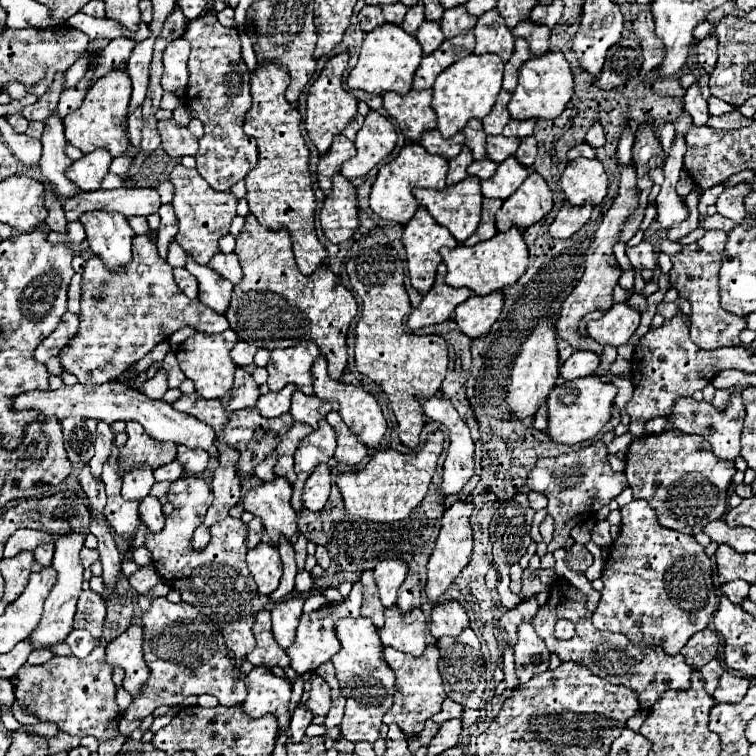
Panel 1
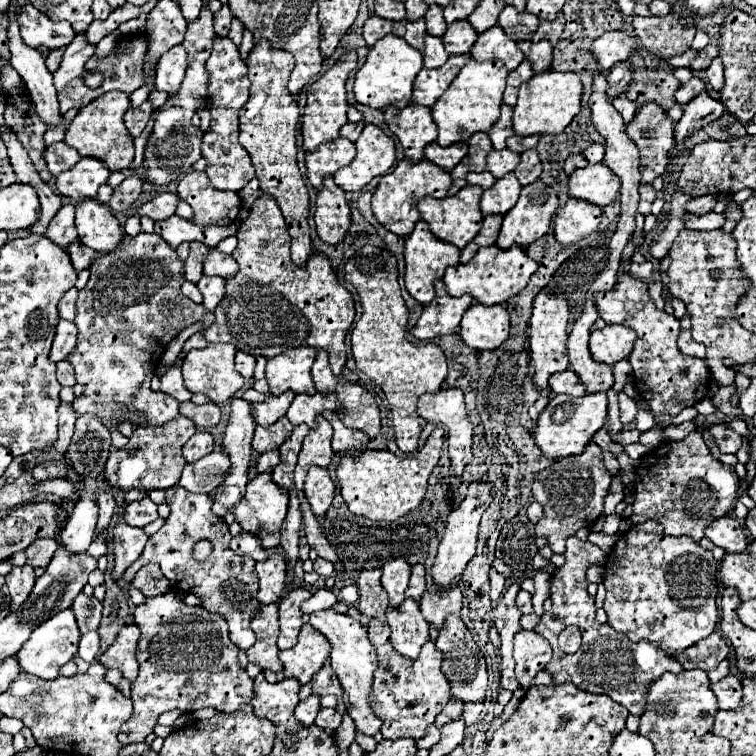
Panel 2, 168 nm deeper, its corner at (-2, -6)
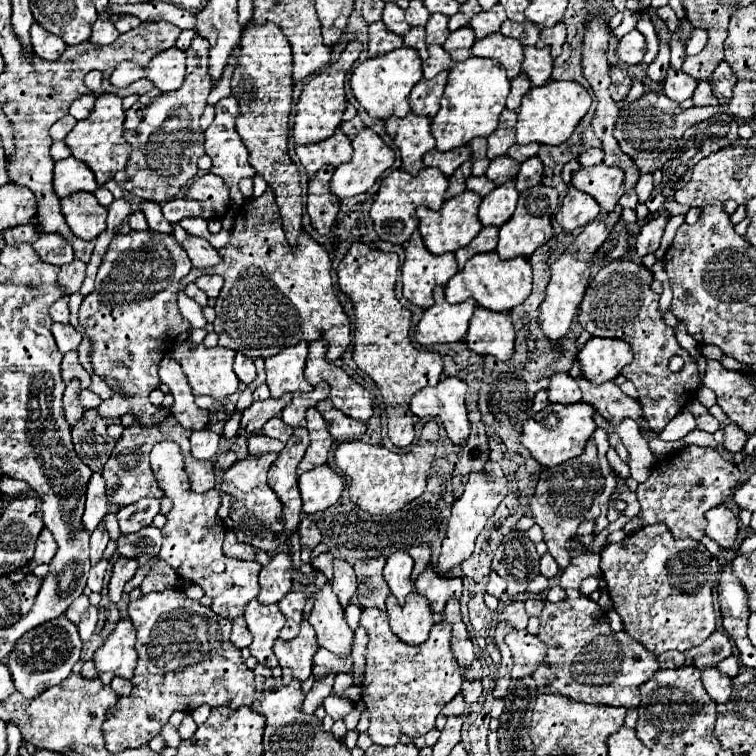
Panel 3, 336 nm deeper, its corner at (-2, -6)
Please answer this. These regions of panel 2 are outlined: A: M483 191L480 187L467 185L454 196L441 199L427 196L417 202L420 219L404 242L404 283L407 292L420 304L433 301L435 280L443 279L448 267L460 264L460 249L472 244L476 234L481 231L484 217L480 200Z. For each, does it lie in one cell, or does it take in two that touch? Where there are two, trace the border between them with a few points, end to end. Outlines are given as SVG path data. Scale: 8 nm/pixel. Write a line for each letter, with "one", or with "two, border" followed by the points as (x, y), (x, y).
A: two, border (420, 219), (427, 224), (428, 229), (433, 235), (443, 241), (452, 243), (459, 249)

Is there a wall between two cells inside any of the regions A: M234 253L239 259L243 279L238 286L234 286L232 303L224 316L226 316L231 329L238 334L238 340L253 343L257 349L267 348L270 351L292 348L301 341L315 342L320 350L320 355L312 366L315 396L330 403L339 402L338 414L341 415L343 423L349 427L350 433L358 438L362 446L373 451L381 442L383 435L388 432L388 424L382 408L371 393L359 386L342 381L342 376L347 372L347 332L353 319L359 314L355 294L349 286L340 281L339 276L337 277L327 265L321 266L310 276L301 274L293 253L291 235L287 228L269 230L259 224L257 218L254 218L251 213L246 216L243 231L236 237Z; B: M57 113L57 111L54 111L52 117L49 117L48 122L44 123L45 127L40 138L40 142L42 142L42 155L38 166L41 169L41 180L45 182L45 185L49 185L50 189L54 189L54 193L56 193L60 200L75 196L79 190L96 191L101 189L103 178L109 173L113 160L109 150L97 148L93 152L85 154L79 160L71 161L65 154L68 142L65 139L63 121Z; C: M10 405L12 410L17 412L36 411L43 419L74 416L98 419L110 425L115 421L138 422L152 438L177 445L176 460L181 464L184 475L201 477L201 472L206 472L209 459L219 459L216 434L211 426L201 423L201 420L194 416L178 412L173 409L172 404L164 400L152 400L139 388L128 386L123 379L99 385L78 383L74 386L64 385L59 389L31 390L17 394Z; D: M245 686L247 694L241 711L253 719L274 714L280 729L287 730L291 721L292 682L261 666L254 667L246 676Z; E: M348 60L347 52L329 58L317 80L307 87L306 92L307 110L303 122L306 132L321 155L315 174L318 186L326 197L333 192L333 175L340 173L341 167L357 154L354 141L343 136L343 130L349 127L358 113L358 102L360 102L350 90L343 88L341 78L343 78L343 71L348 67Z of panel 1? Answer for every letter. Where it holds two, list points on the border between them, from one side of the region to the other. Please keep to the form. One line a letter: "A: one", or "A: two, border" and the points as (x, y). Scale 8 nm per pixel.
A: two, border (320, 355), (327, 362), (328, 375), (332, 379), (341, 379)
B: two, border (73, 161), (64, 173), (79, 189)
C: two, border (177, 445), (182, 444), (191, 448), (200, 447), (210, 457)
D: one
E: two, border (342, 133), (339, 133), (332, 140), (328, 151), (321, 155)

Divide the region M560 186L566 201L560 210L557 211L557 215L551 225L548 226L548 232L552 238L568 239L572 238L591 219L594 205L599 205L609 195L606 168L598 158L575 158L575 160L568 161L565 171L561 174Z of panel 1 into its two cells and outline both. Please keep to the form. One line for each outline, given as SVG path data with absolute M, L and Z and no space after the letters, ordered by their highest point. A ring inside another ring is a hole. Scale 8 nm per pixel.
M578 157L568 161L560 176L560 186L566 201L574 206L583 206L588 202L599 205L609 195L606 168L598 158Z
M565 201L560 210L557 211L551 225L548 226L550 237L556 239L572 238L591 219L593 207L592 202L583 206L574 206L569 201Z

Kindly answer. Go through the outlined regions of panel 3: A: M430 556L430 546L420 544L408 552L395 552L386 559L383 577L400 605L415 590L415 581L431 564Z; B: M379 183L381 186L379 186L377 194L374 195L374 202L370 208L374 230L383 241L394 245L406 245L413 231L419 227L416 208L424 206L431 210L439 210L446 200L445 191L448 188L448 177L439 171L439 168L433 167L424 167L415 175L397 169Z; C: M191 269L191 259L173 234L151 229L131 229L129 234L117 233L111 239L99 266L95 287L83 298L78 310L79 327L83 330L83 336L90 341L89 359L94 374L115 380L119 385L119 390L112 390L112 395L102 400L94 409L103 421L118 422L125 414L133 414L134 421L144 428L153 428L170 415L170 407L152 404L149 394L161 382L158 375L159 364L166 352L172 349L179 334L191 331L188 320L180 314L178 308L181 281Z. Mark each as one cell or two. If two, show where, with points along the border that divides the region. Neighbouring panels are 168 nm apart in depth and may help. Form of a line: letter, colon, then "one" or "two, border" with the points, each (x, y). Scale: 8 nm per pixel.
A: two, border (408, 552), (413, 561), (410, 573), (410, 580), (413, 583)
B: one
C: one

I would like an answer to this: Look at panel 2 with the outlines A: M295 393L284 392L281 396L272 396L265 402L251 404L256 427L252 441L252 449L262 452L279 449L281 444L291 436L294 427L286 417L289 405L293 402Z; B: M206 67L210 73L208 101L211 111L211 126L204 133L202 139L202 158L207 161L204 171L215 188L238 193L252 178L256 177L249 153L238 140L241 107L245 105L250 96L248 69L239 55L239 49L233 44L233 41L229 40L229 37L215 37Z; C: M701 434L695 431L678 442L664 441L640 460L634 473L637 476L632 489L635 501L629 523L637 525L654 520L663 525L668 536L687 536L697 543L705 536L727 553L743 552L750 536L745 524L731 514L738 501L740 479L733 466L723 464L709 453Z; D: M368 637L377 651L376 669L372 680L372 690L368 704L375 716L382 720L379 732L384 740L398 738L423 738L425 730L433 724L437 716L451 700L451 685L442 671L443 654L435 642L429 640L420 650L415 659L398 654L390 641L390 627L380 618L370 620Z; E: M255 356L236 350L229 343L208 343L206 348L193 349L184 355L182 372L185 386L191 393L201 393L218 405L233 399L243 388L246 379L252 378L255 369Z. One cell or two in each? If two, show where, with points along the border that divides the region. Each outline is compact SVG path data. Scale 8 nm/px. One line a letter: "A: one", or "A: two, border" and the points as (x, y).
A: two, border (285, 417), (280, 417), (271, 425), (256, 426)
B: one
C: two, border (730, 514), (713, 519), (704, 528), (704, 535)
D: one
E: two, border (238, 351), (234, 356), (233, 367), (245, 379)

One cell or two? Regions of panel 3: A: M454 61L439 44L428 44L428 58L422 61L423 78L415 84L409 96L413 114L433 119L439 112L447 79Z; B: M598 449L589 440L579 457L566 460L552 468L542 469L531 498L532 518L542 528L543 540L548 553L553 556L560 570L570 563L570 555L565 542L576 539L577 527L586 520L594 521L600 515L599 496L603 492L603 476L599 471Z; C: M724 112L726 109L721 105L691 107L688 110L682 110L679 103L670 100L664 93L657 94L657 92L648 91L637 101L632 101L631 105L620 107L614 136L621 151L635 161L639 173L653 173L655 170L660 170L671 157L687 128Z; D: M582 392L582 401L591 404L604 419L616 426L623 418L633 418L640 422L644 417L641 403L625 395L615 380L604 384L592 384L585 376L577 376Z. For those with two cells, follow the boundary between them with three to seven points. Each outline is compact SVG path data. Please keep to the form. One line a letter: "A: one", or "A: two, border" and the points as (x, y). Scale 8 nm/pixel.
A: two, border (450, 69), (442, 69), (432, 77), (423, 78)
B: one
C: one
D: one

